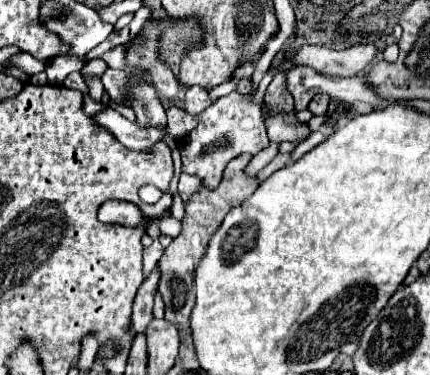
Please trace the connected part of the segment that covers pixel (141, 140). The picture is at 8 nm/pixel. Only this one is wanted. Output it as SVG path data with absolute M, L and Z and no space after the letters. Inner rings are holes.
M105 109L99 115L93 117L99 125L109 129L119 143L123 143L127 149L133 151L151 151L151 147L159 141L165 141L165 133L157 127L153 129L141 129L139 125L127 121L121 113L115 109Z

